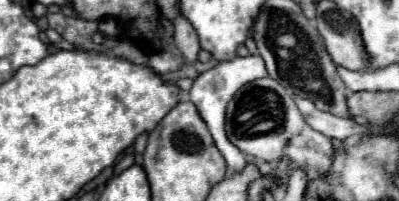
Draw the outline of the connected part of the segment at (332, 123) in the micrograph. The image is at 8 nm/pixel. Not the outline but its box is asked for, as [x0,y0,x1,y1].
[294,96,368,140]

